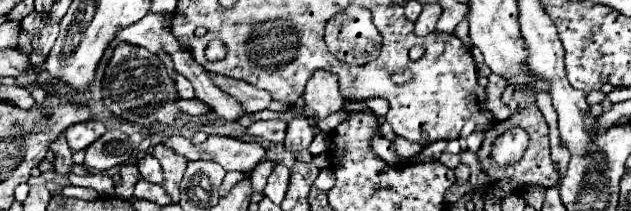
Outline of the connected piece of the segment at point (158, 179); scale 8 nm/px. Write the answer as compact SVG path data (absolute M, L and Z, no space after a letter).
M146 153L142 159L138 159L136 167L138 167L142 179L146 179L150 183L158 183L158 185L164 181L162 179L162 167L160 167L158 159L152 159L150 153Z

